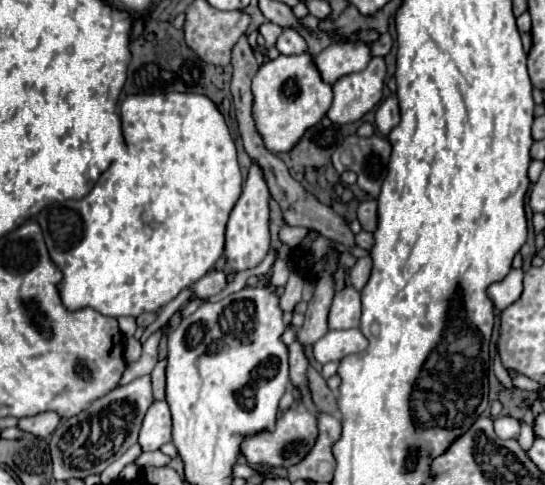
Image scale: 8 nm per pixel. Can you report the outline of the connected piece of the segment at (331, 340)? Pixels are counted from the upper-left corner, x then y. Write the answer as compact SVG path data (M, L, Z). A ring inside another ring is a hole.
M359 328L349 330L329 330L323 338L313 344L313 356L319 364L341 360L349 354L359 354L367 348L367 338L361 334Z

